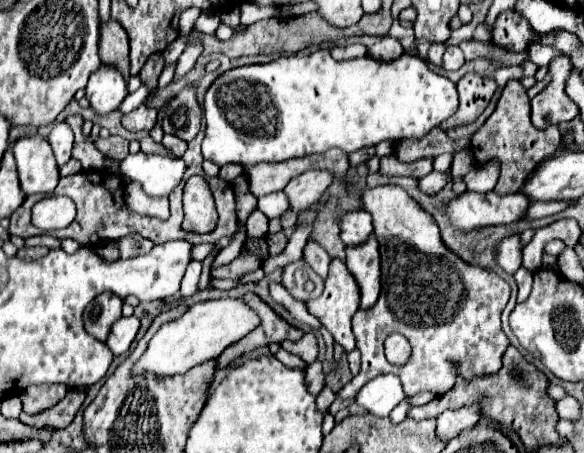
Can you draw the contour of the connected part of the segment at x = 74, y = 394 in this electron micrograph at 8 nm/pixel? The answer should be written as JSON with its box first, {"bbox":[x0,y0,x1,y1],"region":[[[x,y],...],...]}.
{"bbox":[20,388,86,428],"region":[[[72,388],[68,390],[68,394],[52,408],[48,410],[42,410],[38,414],[26,414],[22,412],[20,414],[20,420],[30,424],[30,426],[36,426],[36,428],[42,428],[42,426],[50,426],[50,428],[66,428],[72,418],[76,416],[76,412],[80,410],[82,402],[86,398],[86,392],[78,390],[78,388]]]}

